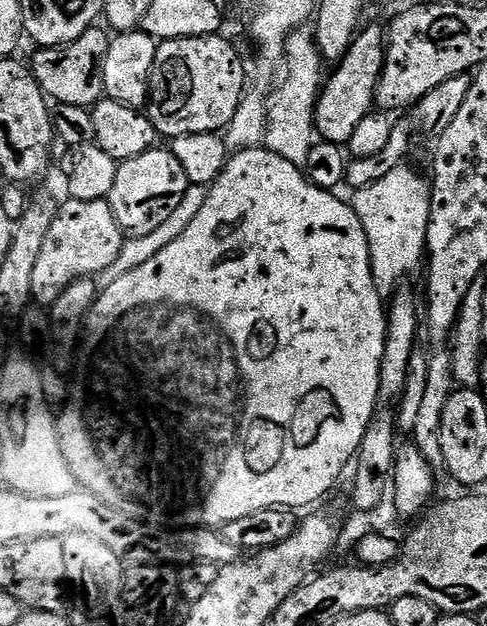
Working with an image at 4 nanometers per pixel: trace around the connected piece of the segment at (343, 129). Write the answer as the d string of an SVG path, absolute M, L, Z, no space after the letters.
M370 25L355 36L353 45L337 62L334 74L329 74L317 103L317 122L321 136L328 141L349 142L352 131L356 131L364 115L375 108L380 93L382 68L386 63L388 33L385 28Z

